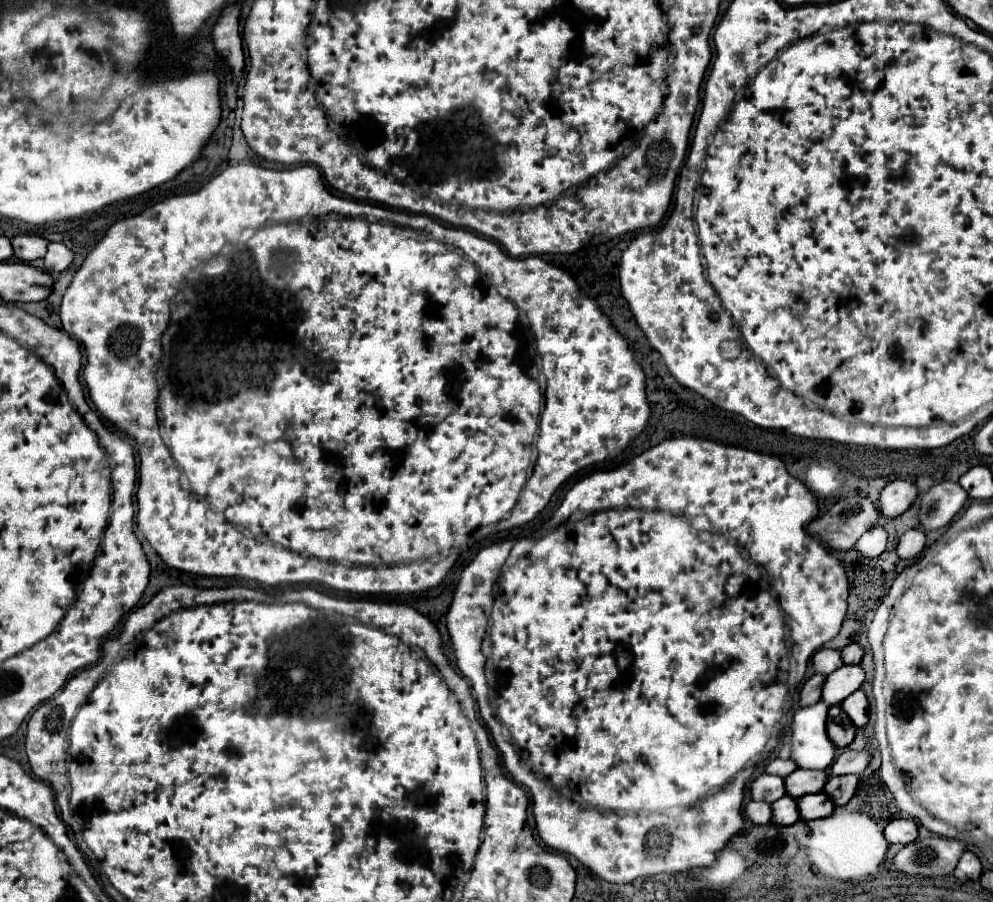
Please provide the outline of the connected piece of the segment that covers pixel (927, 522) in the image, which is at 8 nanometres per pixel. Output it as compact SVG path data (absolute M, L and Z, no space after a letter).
M941 481L933 485L927 493L919 497L921 509L919 509L919 519L921 527L925 531L945 527L953 521L953 517L963 509L967 503L967 493L959 483L953 481Z

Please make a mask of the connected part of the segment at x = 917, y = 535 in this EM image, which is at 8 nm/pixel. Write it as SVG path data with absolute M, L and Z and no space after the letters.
M909 529L901 539L899 539L899 545L897 545L897 553L901 559L911 559L911 557L917 557L923 547L925 547L925 531L923 529Z

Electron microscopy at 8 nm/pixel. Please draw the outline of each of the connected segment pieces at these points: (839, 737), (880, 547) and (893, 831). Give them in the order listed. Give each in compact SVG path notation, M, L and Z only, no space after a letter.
M841 705L829 707L829 717L827 717L827 735L837 747L847 747L855 739L857 727L853 721L849 721L847 713L841 709Z
M873 527L869 529L857 543L855 547L865 555L865 557L877 557L885 551L887 547L887 531L883 527Z
M893 819L887 827L885 827L885 839L889 843L913 843L917 839L919 831L913 819Z

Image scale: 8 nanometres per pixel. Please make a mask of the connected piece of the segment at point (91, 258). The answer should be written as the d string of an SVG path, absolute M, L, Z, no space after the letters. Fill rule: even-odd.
M239 163L239 165L233 165L233 167L229 167L229 169L225 169L225 171L223 171L223 173L221 173L221 175L217 175L217 177L215 177L215 179L211 179L211 181L209 181L209 183L207 183L207 185L205 185L205 187L203 187L203 189L199 189L199 191L197 191L197 193L189 193L189 195L172 195L172 196L170 196L170 197L167 197L167 198L166 198L166 199L164 199L164 200L163 200L163 201L159 201L159 203L155 203L155 205L153 205L153 206L151 206L151 207L149 207L149 209L145 209L145 211L143 211L143 213L139 213L139 214L137 214L137 215L135 215L135 217L129 217L129 218L126 218L126 219L123 219L123 220L119 220L119 221L117 221L117 222L116 222L116 223L114 223L114 224L113 224L113 225L111 225L111 229L109 229L109 231L107 231L107 233L105 233L105 237L103 237L103 239L101 239L101 241L99 241L99 243L97 243L97 247L95 247L95 249L93 249L93 251L91 251L91 253L89 253L89 255L87 255L87 257L85 257L85 261L83 261L83 265L81 265L81 267L79 267L79 271L77 271L77 273L75 273L75 277L73 277L73 281L71 281L71 285L69 285L69 287L67 287L67 291L65 291L65 295L63 295L63 303L61 303L61 311L59 311L59 317L61 317L61 323L63 323L63 329L65 329L65 331L67 331L67 333L69 333L69 335L71 335L71 337L77 337L77 339L79 339L79 341L81 341L81 343L83 343L83 345L85 345L85 351L87 351L87 365L85 365L85 369L83 369L83 375L85 375L85 381L87 381L87 387L89 387L89 395L91 395L91 401L93 401L93 403L95 403L95 407L97 407L97 409L99 409L99 413L101 413L101 415L103 415L103 417L105 417L105 419L109 419L109 423L110 423L110 424L111 424L111 425L112 425L112 426L114 426L114 425L115 425L115 427L119 427L119 429L121 429L121 431L125 431L125 433L129 433L129 435L131 435L131 437L135 437L135 441L136 441L136 448L137 448L137 454L138 454L138 455L139 455L139 459L141 459L141 465L139 465L139 489L137 489L137 505L139 505L139 513L137 513L137 527L139 527L139 531L143 531L143 535L145 535L145 537L147 537L147 541L149 541L149 543L151 543L151 547L153 547L153 549L155 549L155 551L157 551L157 553L159 553L159 555L161 555L161 559L163 559L163 561L165 561L165 563L167 563L167 565L171 565L171 567L175 567L175 569L181 569L181 571L189 571L189 573L199 573L199 575L215 575L215 577L245 577L245 579L255 579L255 581L259 581L259 583L265 583L265 585L281 585L281 583L309 583L309 581L317 581L317 583L325 583L325 585L329 585L329 587L333 587L333 589L339 589L339 591L351 591L351 593L417 593L417 591L425 591L425 589L429 589L429 587L435 587L435 585L439 585L439 583L441 583L441 581L443 581L443 577L445 577L445 575L447 575L447 571L449 571L449 569L451 569L451 565L453 565L453 563L455 563L455 561L456 561L456 560L457 560L457 559L458 559L458 557L459 557L459 556L460 556L460 554L461 554L461 553L462 553L462 552L463 552L463 551L465 551L465 550L467 550L467 549L468 549L468 548L469 548L469 547L470 547L470 546L472 546L472 544L473 544L473 543L475 543L475 542L478 542L478 540L479 540L479 541L480 541L480 540L482 540L482 539L483 539L483 538L484 538L484 537L483 537L483 535L480 535L480 533L481 533L481 532L483 532L483 531L484 531L484 529L485 529L485 525L491 525L491 523L497 523L497 521L499 521L499 523L497 523L497 524L496 524L496 527L497 527L497 529L498 529L498 530L506 530L506 529L511 529L511 527L519 527L519 525L523 525L523 523L527 523L527 521L531 521L531 519L533 519L533 517L535 517L535 515L537 515L537 513L539 513L539 511L541 511L541 509L543 509L543 507L545 507L545 505L547 505L547 503L549 503L549 499L551 499L551 495L553 495L553 493L555 493L555 491L557 491L557 487L559 487L559 485L561 485L561 483L565 483L565 481L567 481L567 479L569 479L569 477L571 477L571 475L573 475L573 473L577 473L577 471L581 471L581 469L585 469L585 467L589 467L589 465L595 465L595 463L603 463L603 461L605 461L605 459L613 459L613 457L617 457L617 455L619 455L619 453L621 453L621 451L623 451L623 449L625 449L625 447L627 447L627 445L629 445L629 441L631 441L631 439L635 439L635 437L637 437L637 435L639 435L639 433L641 433L641 431L643 431L643 429L645 429L645 425L647 425L647 419L649 419L649 405L647 405L647 397L645 397L645 375L643 375L643 371L641 371L641 367L639 367L639 365L637 365L637 363L635 363L635 359L633 359L633 353L631 353L631 351L629 351L629 345L627 345L627 341L625 341L625 339L623 339L623 337L621 337L621 335L619 335L619 333L617 333L617 331L615 331L615 329L613 329L613 327L611 327L611 323L609 323L609 319L607 319L607 317L605 317L605 315L603 315L603 313L601 313L601 309L599 309L599 307L597 307L597 303L595 303L595 301L593 301L593 299L587 299L587 297L585 297L585 295L581 295L581 291L577 291L577 283L575 283L575 281L573 281L573 279L571 279L571 277L569 277L569 275L567 275L567 273L565 273L565 271L561 271L561 269L557 269L557 267L553 267L553 265L549 265L549 263L545 263L545 261L541 261L541 259L539 259L539 257L523 257L523 259L517 259L517 257L509 257L509 255L505 255L505 251L501 251L501 247L499 247L499 245L497 245L497 243L491 243L491 241L489 241L489 239L483 239L483 237L479 237L479 235L475 235L475 233L471 233L471 231L465 231L465 229L455 229L455 227L445 227L445 225L439 225L439 223L437 223L437 221L433 221L433 219L431 219L431 217L425 217L425 215L411 215L411 213L401 213L401 211L389 211L389 209L383 209L383 207L381 207L381 205L371 205L371 203L363 203L363 201L355 201L355 199L341 199L341 197L335 197L335 195L331 195L331 193L329 193L329 191L327 191L327 189L325 189L325 187L323 187L323 183L321 183L321 173L319 173L319 171L317 171L317 167L315 167L315 166L314 166L314 165L298 165L298 166L297 166L297 167L296 167L296 168L295 168L295 166L293 166L293 167L291 167L291 168L288 168L288 169L284 169L284 170L280 170L280 171L279 171L279 170L275 170L275 169L263 169L263 167L257 167L257 165L251 165L251 163ZM247 227L251 227L251 229L257 229L257 232L256 232L256 233L255 233L255 234L251 234L251 232L244 232L244 233L249 233L249 234L245 234L245 235L247 235L247 237L246 237L246 238L244 238L244 239L243 239L243 243L241 243L241 245L238 245L238 244L239 244L239 237L241 237L241 236L240 236L240 235L241 235L241 231L243 231L243 229L247 229ZM447 245L451 245L451 247L457 247L457 249L461 249L461 251L463 251L463 253L465 253L465 257L467 257L467 259L471 259L471 261L473 261L473 263L475 263L475 265L477 265L477 267L479 267L479 269L481 269L481 273L485 273L485 275L487 275L487 277L489 277L489 281L491 281L491 285L495 285L495 287L497 287L497 291L499 291L499 293L501 293L501 295L505 295L505 297L507 297L507 299L505 299L505 297L501 297L501 295L499 295L499 293L497 293L497 291L495 291L495 289L493 289L493 287L491 287L491 285L489 285L489 283L487 283L487 279L485 279L485 277L483 277L483 275L481 275L481 273L479 273L479 271L477 271L477 269L475 269L475 265L473 265L473 263L471 263L471 261L467 261L467 259L463 259L463 257L461 257L461 255L459 255L459 253L455 253L455 251L453 251L453 249L451 249L451 247L447 247ZM189 273L191 273L191 274L192 274L192 275L193 275L193 274L195 274L195 277L193 277L193 278L192 278L192 280L193 280L193 282L199 282L199 283L197 283L197 285L195 285L195 287L193 287L193 293L189 293L189 295L185 295L185 299L183 299L183 303L181 303L181 315L175 315L175 317L177 317L177 325L175 325L175 331L177 331L177 333L175 333L175 337L173 337L173 347L171 347L171 365L167 365L167 367L165 367L165 365L163 365L163 363L161 363L161 369L159 369L159 387L157 387L157 381L155 381L155 373L157 373L157 361L159 361L159 359L161 359L161 333L163 333L163 331L165 331L165 329L167 329L167 323L169 323L169 313L171 313L171 309L169 309L169 301L171 301L171 299L173 299L173 297L175 297L175 295L173 295L173 289L179 289L179 287L181 287L181 285L183 285L183 283L185 283L185 279L187 279L187 280L189 280L189 279L190 279L190 277L189 277ZM509 299L511 299L511 301L513 301L513 303L515 303L515 305L517 305L517 307L519 307L519 309L523 309L523 311L525 311L525 315L527 315L527 319L529 319L529 325L531 325L531 331L533 331L533 335L535 335L535 341L537 341L537 351L535 351L535 345L533 345L533 335L531 335L531 333L529 333L529 331L527 331L527 323L523 323L523 321L521 321L521 317L519 317L519 309L517 309L517 307L515 307L515 305L513 305L513 303L511 303L511 301L509 301ZM537 353L539 353L539 355L541 355L541 361L543 361L543 367L541 367L541 371L543 371L543 375L545 375L545 377L547 377L547 389L545 389L545 409L543 409L543 413L541 413L541 423L539 423L539 441L537 441L537 451L539 451L539 457L537 457L537 460L536 460L536 462L535 462L535 465L534 465L534 467L533 467L533 469L532 469L532 473L531 473L531 476L530 476L530 478L528 478L528 481L527 481L527 483L526 483L526 485L525 485L525 487L523 487L523 483L525 483L525 477L527 477L527 467L529 467L529 461L531 461L531 443L533 443L533 437L535 437L535 433L537 433L537 419L539 419L539 409L541 409L541 395L539 395L539 381L537 381L537 377L539 377L539 355L537 355ZM421 419L427 419L427 421L431 421L431 423L425 423L425 427L423 427L423 425L421 425ZM195 496L197 496L197 497L198 497L198 498L199 498L199 499L203 499L203 501L207 501L207 503L209 503L209 505L211 505L211 507L213 507L213 509L217 509L217 511L221 511L221 513L223 513L223 515L225 515L225 517L227 517L227 521L225 521L225 517L221 517L221 515L217 515L217 513L215 513L215 511L213 511L213 509L211 509L211 507L209 507L209 505L207 505L207 503L203 503L203 501L199 501L199 499L197 499L197 497L195 497Z

